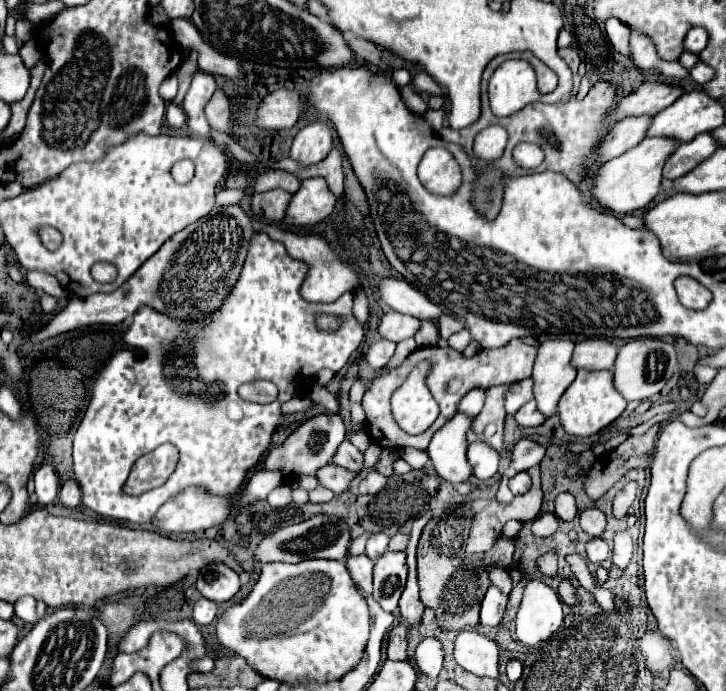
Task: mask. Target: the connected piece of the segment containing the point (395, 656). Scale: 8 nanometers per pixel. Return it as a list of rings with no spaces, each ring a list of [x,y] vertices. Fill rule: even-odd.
[[[399,618],[399,624],[401,626],[393,626],[393,630],[389,632],[389,642],[387,642],[389,660],[407,660],[407,630],[405,628],[411,628],[411,626],[403,618]]]

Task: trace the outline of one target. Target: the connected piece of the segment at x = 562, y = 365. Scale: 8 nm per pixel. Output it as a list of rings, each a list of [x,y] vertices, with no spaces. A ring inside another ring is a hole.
[[[547,340],[539,346],[535,364],[533,364],[533,398],[537,410],[545,418],[551,418],[557,410],[557,402],[569,384],[575,380],[575,370],[571,366],[573,354],[571,340]]]

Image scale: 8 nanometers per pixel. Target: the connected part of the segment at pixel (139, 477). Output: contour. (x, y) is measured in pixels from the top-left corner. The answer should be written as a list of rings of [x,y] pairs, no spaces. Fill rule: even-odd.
[[[161,444],[159,448],[137,460],[125,484],[125,492],[137,496],[153,486],[161,486],[175,472],[177,462],[177,448],[173,444]]]

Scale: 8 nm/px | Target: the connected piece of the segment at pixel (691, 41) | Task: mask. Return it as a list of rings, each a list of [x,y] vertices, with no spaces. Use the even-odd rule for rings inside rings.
[[[701,26],[691,28],[687,32],[687,38],[685,38],[685,50],[699,54],[707,46],[707,42],[709,42],[709,34],[705,28],[701,28]]]

